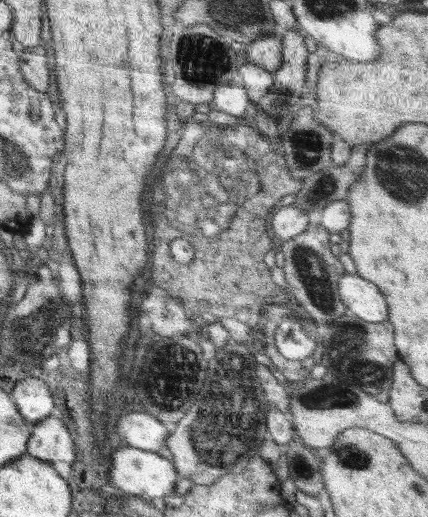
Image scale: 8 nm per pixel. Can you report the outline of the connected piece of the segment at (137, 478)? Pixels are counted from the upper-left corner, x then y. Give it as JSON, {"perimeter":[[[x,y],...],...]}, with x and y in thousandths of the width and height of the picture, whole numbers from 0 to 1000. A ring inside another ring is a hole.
{"perimeter":[[[290,863],[271,868],[259,880],[255,936],[294,950],[294,954],[306,954],[306,957],[381,963],[386,957],[407,954],[407,940],[416,925],[421,926],[407,897],[364,874]]]}

